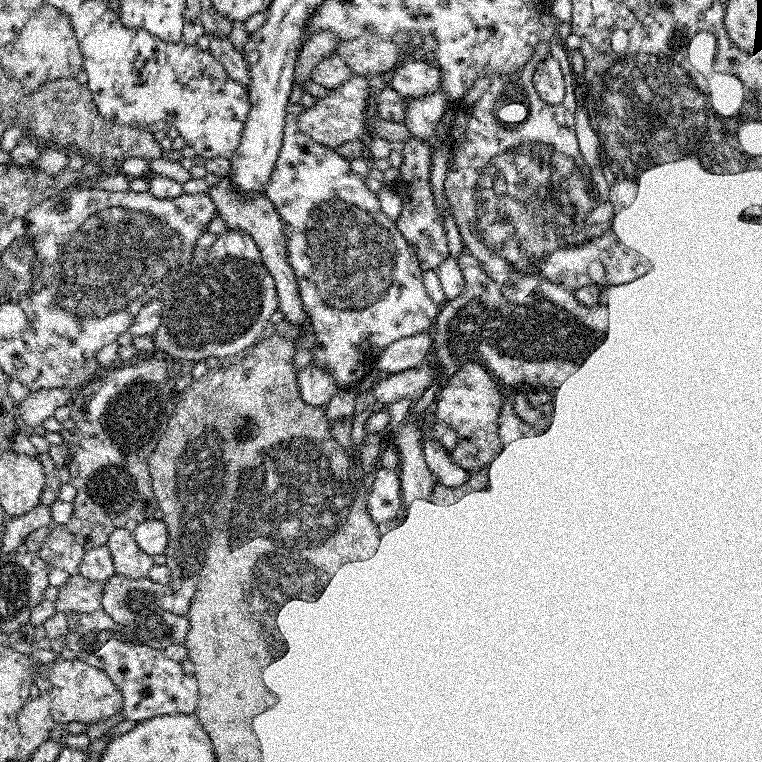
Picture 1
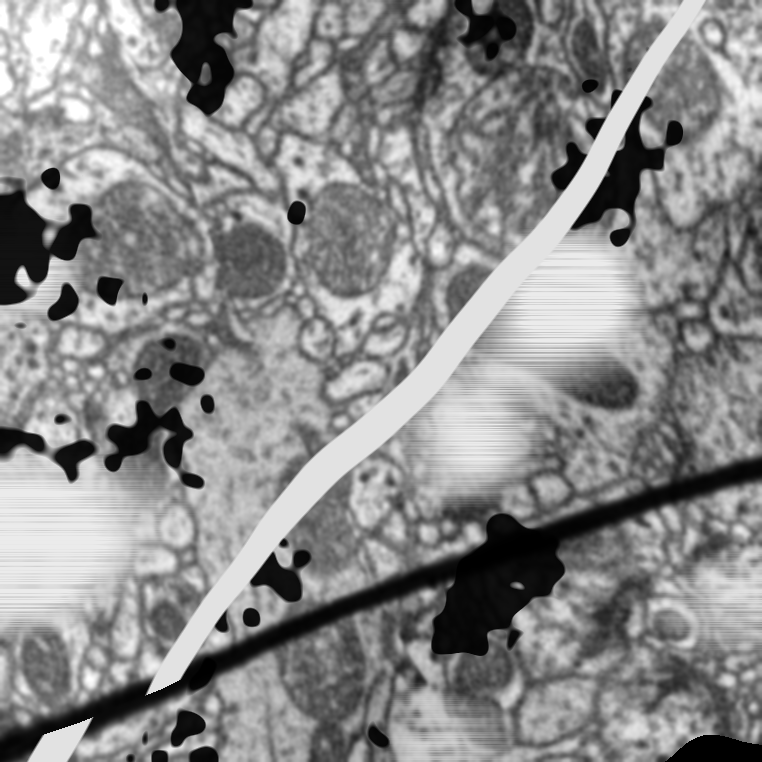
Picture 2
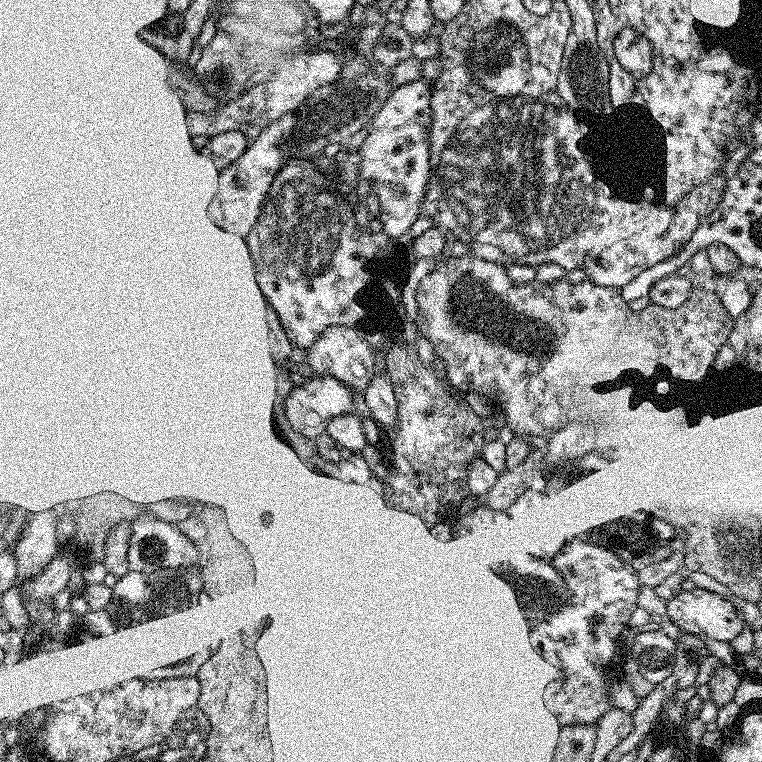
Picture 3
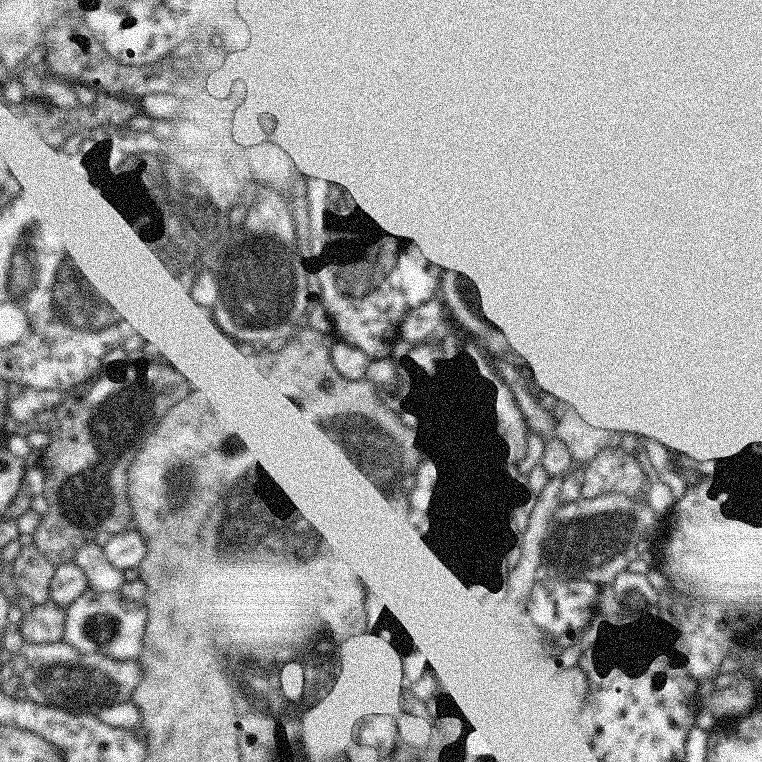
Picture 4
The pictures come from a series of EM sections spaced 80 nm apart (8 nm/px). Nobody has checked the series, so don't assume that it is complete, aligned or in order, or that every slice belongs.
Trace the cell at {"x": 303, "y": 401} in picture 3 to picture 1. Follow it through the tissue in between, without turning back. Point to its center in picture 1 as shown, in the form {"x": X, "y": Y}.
{"x": 415, "y": 383}

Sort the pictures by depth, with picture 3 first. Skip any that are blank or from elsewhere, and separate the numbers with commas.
3, 2, 4, 1

